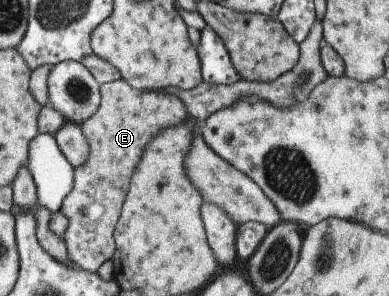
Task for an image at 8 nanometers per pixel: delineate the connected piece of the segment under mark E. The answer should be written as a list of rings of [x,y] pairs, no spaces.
[[[123,78],[100,85],[100,95],[100,105],[95,114],[80,124],[90,146],[89,158],[83,166],[74,168],[73,188],[60,206],[60,211],[68,218],[68,227],[63,239],[70,259],[79,269],[90,273],[95,273],[105,261],[111,260],[115,252],[114,230],[130,187],[132,174],[137,164],[140,164],[147,144],[160,131],[181,125],[190,118],[180,98],[165,91],[135,89]]]

